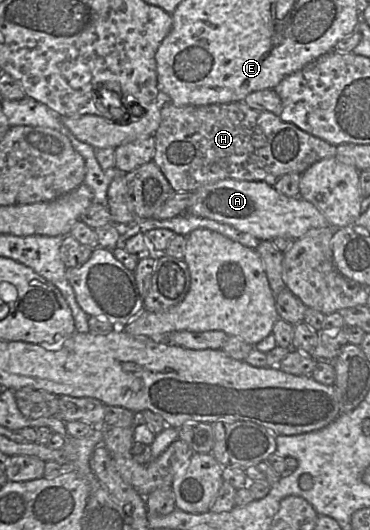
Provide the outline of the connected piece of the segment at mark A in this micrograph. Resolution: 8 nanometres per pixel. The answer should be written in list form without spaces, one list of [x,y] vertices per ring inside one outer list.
[[[224,179],[205,185],[192,194],[191,205],[185,213],[228,224],[260,241],[272,241],[277,237],[297,239],[310,229],[329,226],[312,203],[299,196],[287,197],[264,181]]]

